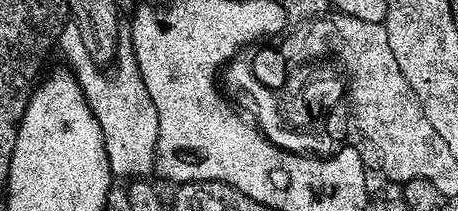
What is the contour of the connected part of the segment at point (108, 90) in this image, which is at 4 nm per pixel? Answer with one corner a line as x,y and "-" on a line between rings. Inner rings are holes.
73,23
67,24
58,38
57,48
62,49
69,68
72,70
82,94
86,97
88,107
100,123
100,131
104,139
104,151
108,159
108,167
115,178
146,179
155,172
154,156
158,142
158,112
144,87
144,79
140,79
138,64
133,52
122,47
118,50
114,74
109,77
97,63
84,51
84,43
80,39
80,31

